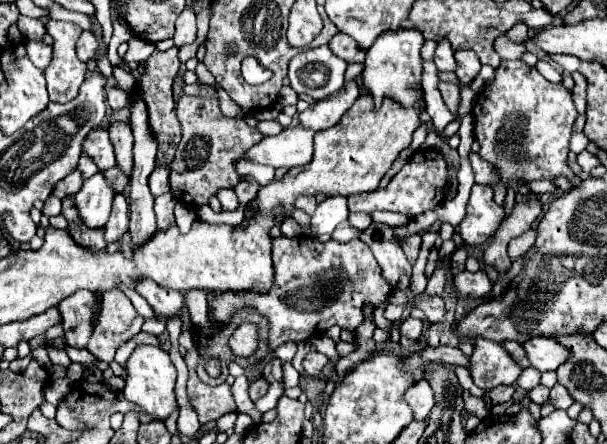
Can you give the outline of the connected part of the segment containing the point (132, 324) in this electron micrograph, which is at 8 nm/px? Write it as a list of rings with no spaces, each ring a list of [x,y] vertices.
[[[121,290],[105,292],[101,296],[101,306],[103,312],[97,324],[97,334],[89,340],[87,350],[99,360],[110,363],[117,348],[141,332],[145,320]]]

